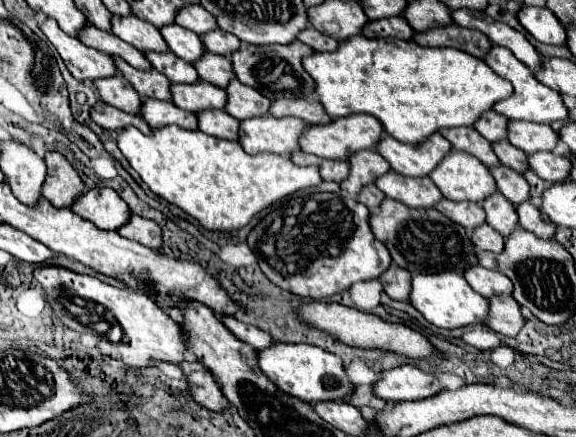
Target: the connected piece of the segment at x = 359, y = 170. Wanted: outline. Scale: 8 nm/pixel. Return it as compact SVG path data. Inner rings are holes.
M373 148L361 150L359 154L349 156L349 176L339 186L349 196L357 196L357 190L361 190L361 186L371 184L387 170L389 164L385 162L385 158L381 158L381 154L377 154Z

